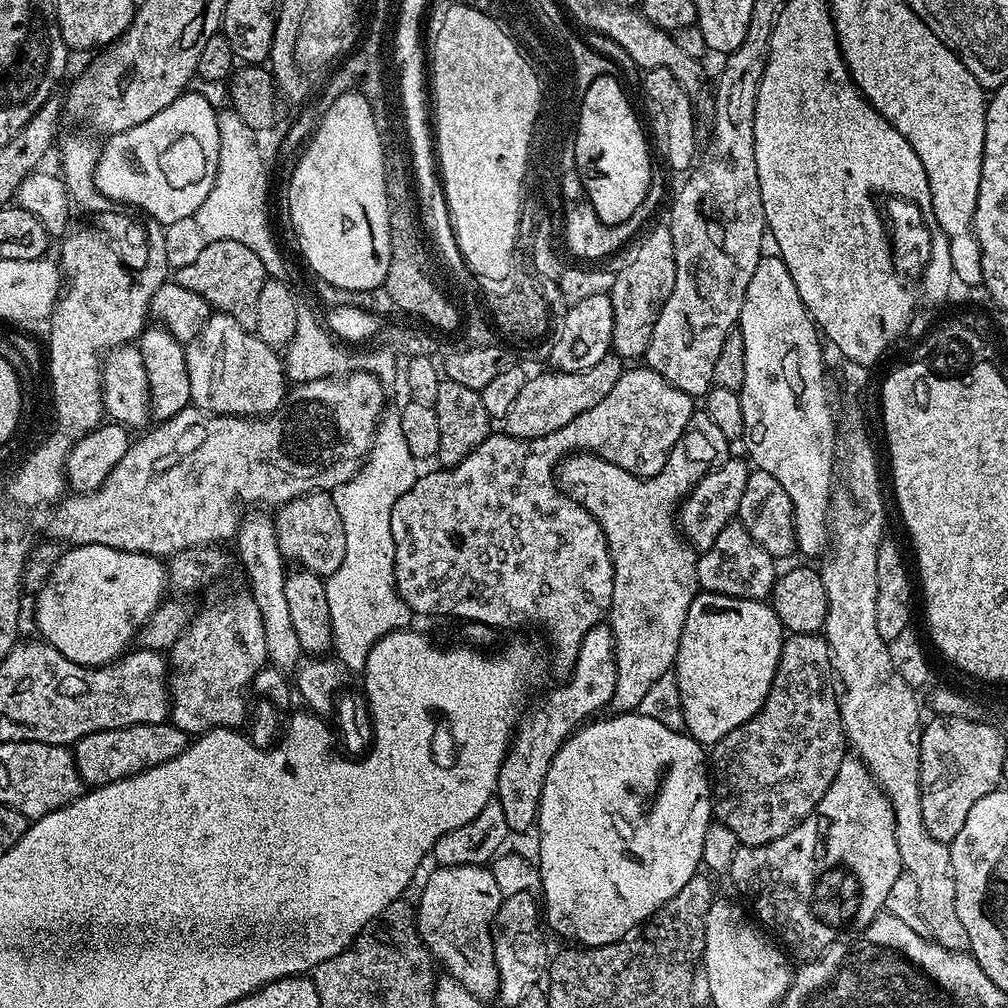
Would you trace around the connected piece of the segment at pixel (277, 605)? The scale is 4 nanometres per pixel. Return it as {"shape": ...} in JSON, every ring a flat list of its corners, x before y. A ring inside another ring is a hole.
{"shape":[[252,510,252,512,243,517,240,522,240,529,234,537,234,545,236,544,236,552,240,555,240,560,244,563,244,572,248,575,248,582,252,586,250,595,256,601,260,617,262,618,262,626,266,634,266,650,268,651,267,663,273,668,280,669,281,672,288,674,293,671,302,659,300,651,300,643,298,642,298,633,294,631,294,622,290,622,290,609,286,602,286,586,284,585,284,577,286,575,286,561,284,555,280,552,280,543,276,537,276,522,271,515,260,512,264,510]]}

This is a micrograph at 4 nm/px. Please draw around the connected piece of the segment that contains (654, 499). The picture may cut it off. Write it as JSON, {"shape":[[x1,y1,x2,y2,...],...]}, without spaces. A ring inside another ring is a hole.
{"shape":[[697,411,690,418,682,438,670,452,666,466,653,476,635,476,622,466,614,466,614,462,606,462,600,456,590,452,572,454,559,465,558,483,565,496,577,500,598,522,598,526,606,534,608,549,612,555,614,570,614,590,610,609,610,627,612,641,616,647,616,665,618,666,618,686,614,688,611,707,617,713,639,709,642,698,662,678,662,674,673,671,678,642,682,638,682,626,686,622,686,610,690,610,690,602,694,602,700,588,696,562,698,553,684,539,678,527,678,513,684,497,692,491,695,484,711,472,712,469,729,459,730,442,714,426,707,411]]}

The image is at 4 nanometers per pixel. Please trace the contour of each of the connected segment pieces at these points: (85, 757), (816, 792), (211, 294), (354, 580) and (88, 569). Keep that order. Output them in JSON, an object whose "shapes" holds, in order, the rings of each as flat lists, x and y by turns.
{"shapes":[[[171,722,102,730,86,734,76,741,74,745,76,769,85,785,113,784,125,780,127,776,137,776,147,768,162,766,162,762,170,762,170,758,178,758,178,754,182,754,189,743,189,733,178,730,178,726]],[[789,635,784,641,778,670,760,714,738,730,726,734,726,738,711,749,714,816,734,832,741,845,749,848,762,846,782,838,782,834,790,834,790,830,794,830,794,826,804,821,818,802,822,802,822,794,830,790,830,782,834,782,834,774,838,774,838,766,842,766,846,755,840,701,833,676,832,653,823,635]],[[209,240,198,259,187,266,175,269,175,283,186,286,186,290,194,290,216,312,224,312,238,326,248,332,255,332,258,322,258,294,262,291,265,280,269,279,266,266,262,266,262,258,254,254,242,242,229,240]],[[385,415,376,425,372,437,372,451,363,466,342,486,331,493,334,506,338,506,338,514,342,518,342,530,346,530,346,558,342,558,342,566,334,570,334,574,324,581,326,586,326,602,330,606,330,626,332,627,332,646,334,656,348,668,349,673,363,673,370,650,384,636,391,632,403,632,414,619,410,606,398,594,394,578,394,534,390,530,390,514,394,514,394,504,410,486,414,486,418,475,418,461,410,454,410,446,406,446,406,438,402,434,399,415]],[[77,544,69,547,63,555,60,556,58,566,54,566,54,570,50,574,50,578,44,584,39,592,35,593,36,600,36,628,39,639,44,643,54,646,54,650,61,652,66,658,70,658,70,662,78,662,87,668,103,668,123,657,129,651,128,643,135,641,140,632,140,628,152,618,155,610,165,599,164,587,169,587,168,569,163,559,147,556,141,552,127,552,126,550,114,550,110,546,98,546,97,544]]]}

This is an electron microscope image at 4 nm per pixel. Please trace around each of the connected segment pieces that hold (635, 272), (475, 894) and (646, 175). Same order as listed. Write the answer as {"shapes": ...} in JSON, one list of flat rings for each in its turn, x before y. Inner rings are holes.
{"shapes":[[[667,226,656,228,640,244,636,257,621,271,617,271,616,281,610,293,614,306,614,334,611,351,625,362,636,360,647,353,650,338,654,334,654,322,666,306,666,298,674,290,674,242]],[[471,864,449,868,436,866,433,869,420,892,420,904,415,905,416,928,437,965,470,994,488,1002,500,990,491,931,506,898,500,892,498,882,494,882,491,867]],[[600,77,591,83,581,100,576,126,579,129,580,169,584,192,590,194,590,206,602,222,613,224,638,203,638,194,646,194,652,177,648,158,650,140,645,125,636,117,624,88,617,77]]]}

